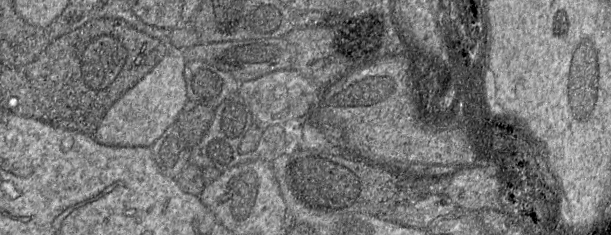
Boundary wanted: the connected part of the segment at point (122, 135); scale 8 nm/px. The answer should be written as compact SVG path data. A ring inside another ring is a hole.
M182 51L167 54L132 88L127 90L108 110L92 136L103 145L115 147L150 147L163 132L175 123L188 101Z

